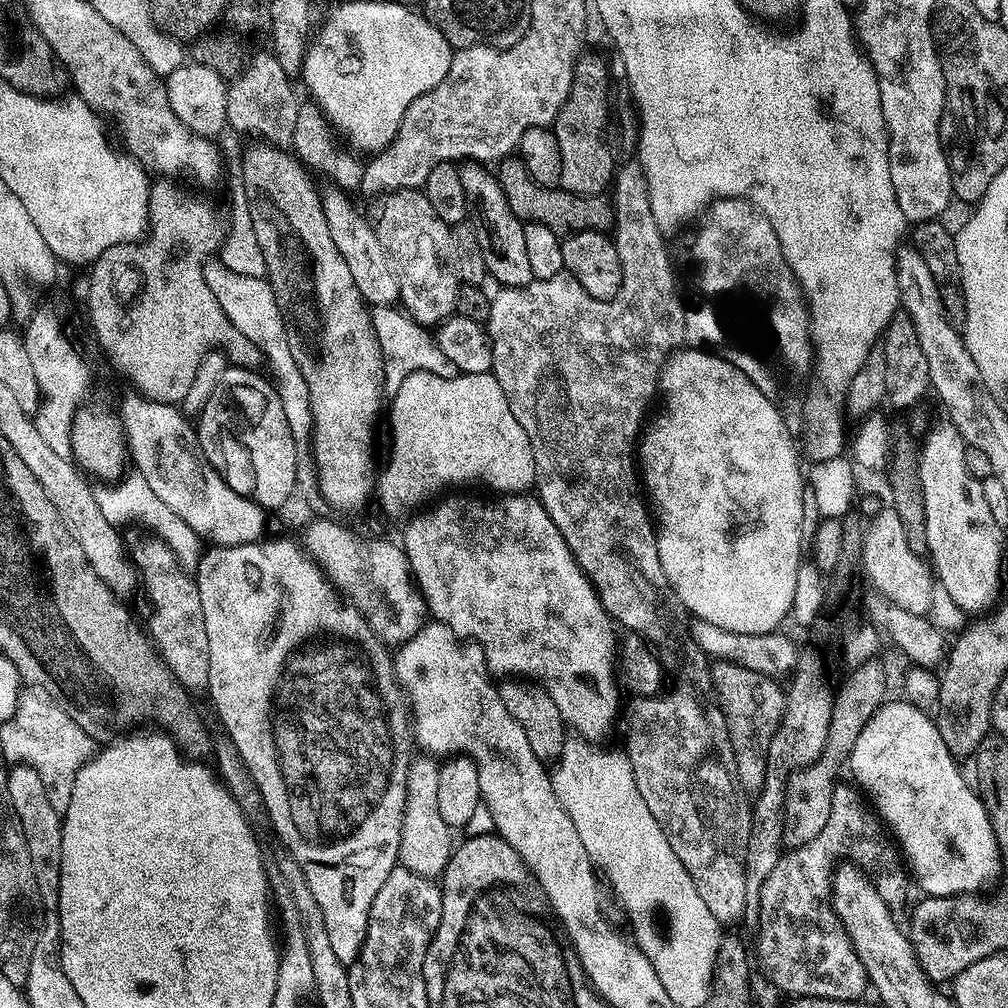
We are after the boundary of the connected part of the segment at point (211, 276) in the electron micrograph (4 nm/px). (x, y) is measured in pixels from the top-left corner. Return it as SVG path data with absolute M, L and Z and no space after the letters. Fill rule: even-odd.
M209 258L204 261L204 277L206 278L206 286L210 286L214 298L218 298L218 306L222 306L226 318L230 318L230 322L234 322L234 330L238 330L244 337L250 338L250 342L254 342L254 346L258 346L258 350L264 356L267 367L272 367L270 376L276 385L276 393L280 395L282 410L286 413L286 422L290 426L290 434L298 442L307 441L312 434L310 390L306 390L306 378L302 378L302 374L290 354L290 342L286 342L284 319L278 310L278 302L274 302L274 290L269 286L265 277L250 277L234 273L219 258Z

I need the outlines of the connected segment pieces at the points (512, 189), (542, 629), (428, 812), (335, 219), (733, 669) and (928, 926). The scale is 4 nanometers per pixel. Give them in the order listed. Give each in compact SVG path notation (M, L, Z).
M515 155L504 157L498 164L498 179L502 186L502 194L506 194L506 202L514 214L530 224L550 226L561 238L573 236L575 232L608 232L612 224L612 208L608 205L608 196L576 196L563 188L547 188L534 178L530 178L530 170L526 170L523 160Z
M500 494L492 498L496 500L479 500L476 496L447 496L445 495L443 499L436 502L441 502L441 504L433 503L427 510L417 511L407 521L409 524L404 528L404 540L402 539L404 553L408 559L408 564L412 568L412 575L419 587L421 596L424 598L431 619L445 624L461 641L471 642L478 646L480 651L484 653L484 663L487 671L493 677L523 678L533 685L543 688L548 693L548 697L554 702L554 706L558 706L558 714L562 714L565 725L571 731L573 728L576 731L573 733L577 737L589 742L602 741L600 739L611 730L612 723L615 722L616 715L620 712L620 692L622 693L622 688L618 683L617 629L614 627L612 617L602 606L596 588L588 579L588 575L580 569L580 563L574 558L570 546L566 546L558 526L554 526L548 511L544 509L539 499L532 494Z
M427 754L417 755L410 762L406 778L406 810L402 818L402 842L398 846L399 867L419 876L436 878L443 873L454 851L453 829L442 822L438 810L438 774L440 764Z
M328 186L328 189L320 192L322 214L326 214L326 227L330 230L330 238L334 238L334 246L338 246L338 254L342 254L342 259L346 261L346 267L354 277L354 286L358 286L358 294L362 294L364 303L369 306L395 305L399 301L400 291L386 250L382 250L382 242L378 242L373 221L369 217L367 220L348 196L351 195L345 189L335 186Z
M717 660L711 665L712 690L716 694L716 704L722 710L726 730L730 734L730 746L734 754L736 779L740 781L740 787L745 793L759 793L764 784L764 771L766 770L766 758L770 750L770 742L780 726L780 720L784 717L786 709L786 692L779 688L777 681L770 676L763 676L754 670L746 670L746 666L738 666L734 662Z
M976 894L925 895L923 899L924 901L912 912L910 939L922 970L932 981L951 982L958 974L962 974L962 970L966 970L966 966L1001 951L1002 945L997 939L998 932L995 927L986 926L975 934L968 932L968 916L980 906L980 900Z

